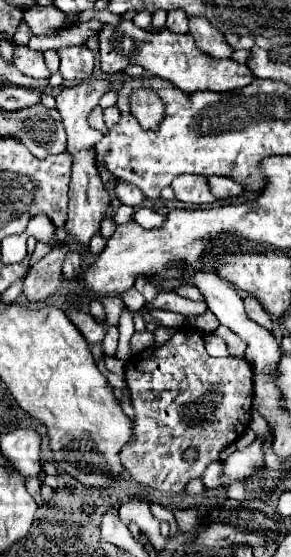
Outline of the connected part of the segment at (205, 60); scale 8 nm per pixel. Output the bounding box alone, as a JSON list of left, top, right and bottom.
[100,19,254,93]

